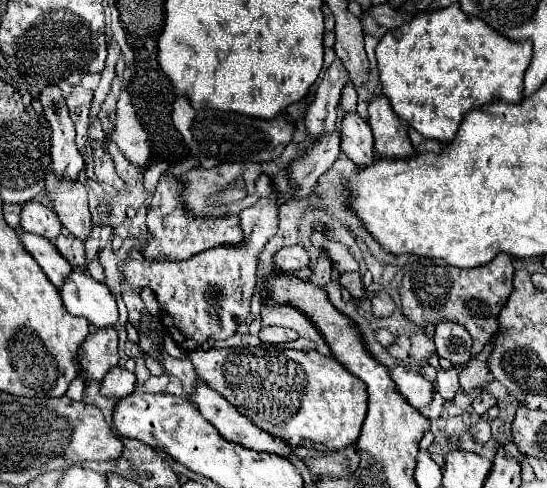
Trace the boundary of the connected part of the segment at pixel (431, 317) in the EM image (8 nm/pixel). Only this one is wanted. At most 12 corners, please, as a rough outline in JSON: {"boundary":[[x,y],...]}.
{"boundary":[[411,257],[401,309],[455,321],[477,355],[499,329],[513,263],[455,269]]}

